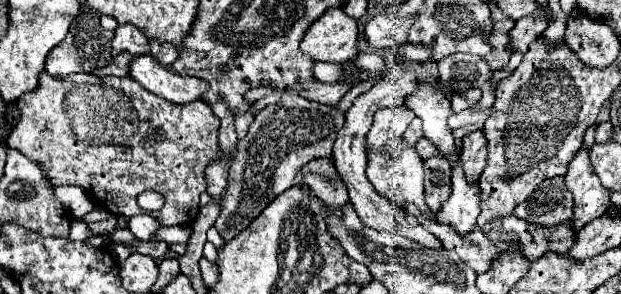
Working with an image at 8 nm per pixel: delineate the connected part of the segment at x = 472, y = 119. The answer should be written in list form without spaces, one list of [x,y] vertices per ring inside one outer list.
[[[470,108],[462,110],[458,113],[452,113],[448,118],[448,126],[451,130],[475,124],[477,122],[485,123],[490,116],[491,109],[486,110],[472,110]]]

